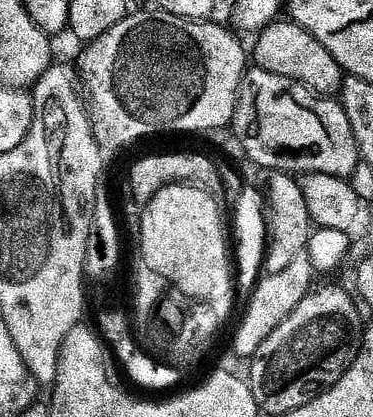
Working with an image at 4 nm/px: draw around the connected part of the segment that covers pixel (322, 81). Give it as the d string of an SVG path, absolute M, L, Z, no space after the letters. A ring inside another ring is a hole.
M277 21L264 28L255 36L256 39L256 59L254 55L254 63L261 71L269 71L278 77L286 77L293 79L295 83L300 83L303 87L309 87L311 91L325 97L332 97L339 92L341 84L344 83L346 74L340 62L330 53L330 49L326 49L326 45L322 45L322 41L318 41L306 29L302 29L297 23L291 21Z

